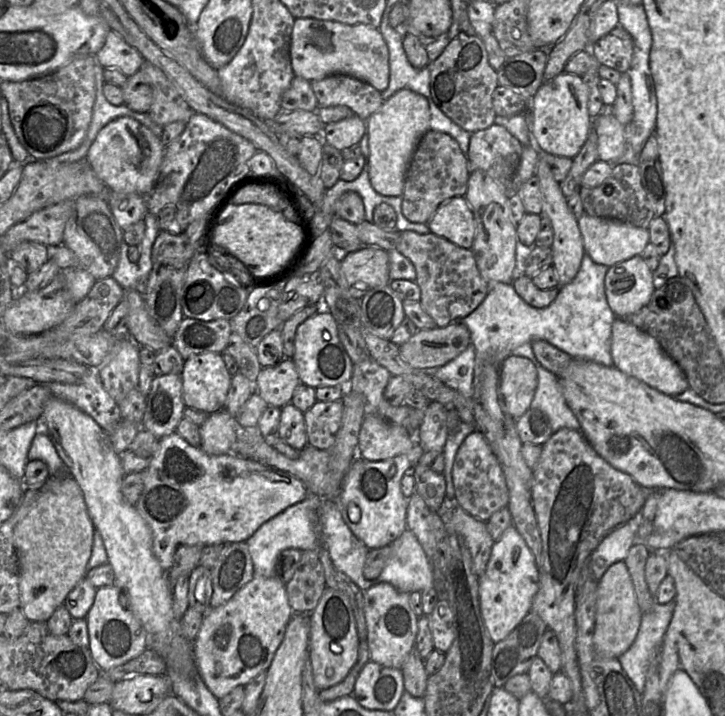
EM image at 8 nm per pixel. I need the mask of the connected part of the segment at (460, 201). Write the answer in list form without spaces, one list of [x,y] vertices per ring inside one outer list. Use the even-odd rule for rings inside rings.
[[[455,196],[440,204],[427,225],[430,232],[459,247],[472,247],[475,220],[465,196]]]

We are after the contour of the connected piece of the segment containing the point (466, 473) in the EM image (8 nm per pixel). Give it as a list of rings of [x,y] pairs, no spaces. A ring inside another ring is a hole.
[[[479,430],[469,434],[459,447],[452,467],[452,480],[458,505],[472,517],[487,522],[496,511],[507,508],[509,493],[502,467]]]

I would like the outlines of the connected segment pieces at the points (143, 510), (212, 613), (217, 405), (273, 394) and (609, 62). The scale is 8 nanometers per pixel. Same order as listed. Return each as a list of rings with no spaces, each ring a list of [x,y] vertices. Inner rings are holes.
[[[176,431],[160,439],[159,447],[146,470],[144,470],[144,488],[134,505],[142,518],[146,521],[152,532],[153,552],[164,571],[168,572],[174,562],[174,554],[179,546],[209,546],[214,544],[227,544],[232,542],[246,542],[267,521],[271,520],[288,507],[303,501],[309,494],[305,484],[297,476],[278,469],[264,465],[256,460],[241,457],[234,453],[222,455],[210,455],[200,447],[190,445]]]
[[[254,576],[227,603],[207,611],[193,642],[193,655],[200,676],[217,699],[227,695],[236,686],[245,686],[260,672],[267,671],[293,614],[286,584],[277,576]]]
[[[221,353],[192,355],[185,359],[180,376],[187,407],[208,414],[224,409],[232,376]]]
[[[284,358],[277,365],[262,367],[255,382],[255,392],[268,405],[282,408],[291,403],[294,392],[300,383],[293,360]]]
[[[620,25],[588,48],[600,65],[627,73],[633,58],[633,39]]]

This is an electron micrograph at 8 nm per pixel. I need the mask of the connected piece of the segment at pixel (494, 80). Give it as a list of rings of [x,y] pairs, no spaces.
[[[477,35],[462,40],[452,39],[441,55],[431,62],[429,69],[432,99],[449,119],[469,133],[484,130],[494,124],[496,113],[492,104],[492,95],[499,85],[497,71],[490,66],[486,47]]]

